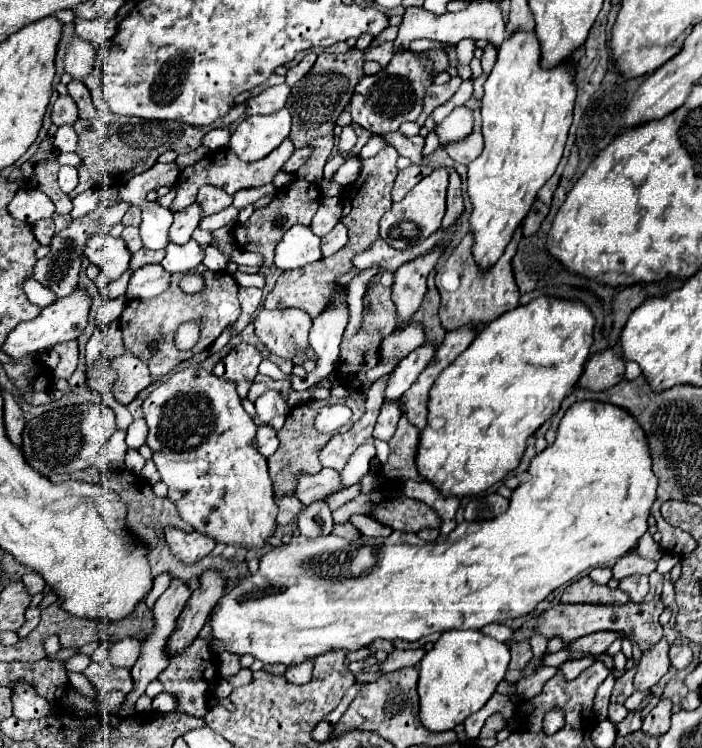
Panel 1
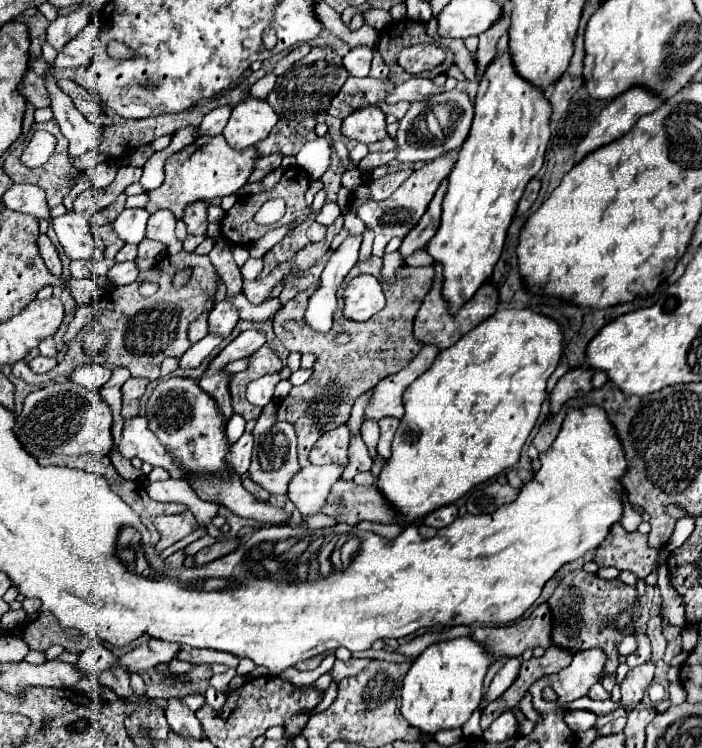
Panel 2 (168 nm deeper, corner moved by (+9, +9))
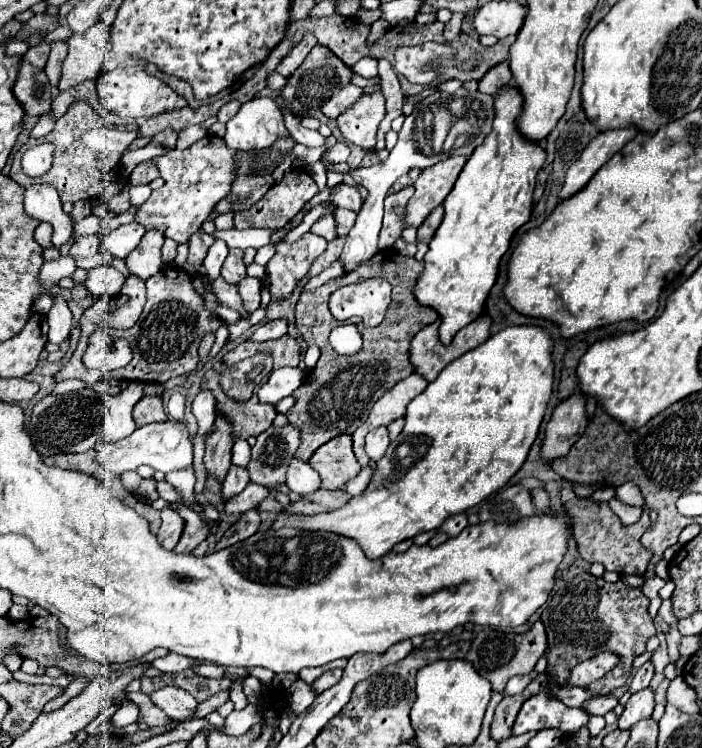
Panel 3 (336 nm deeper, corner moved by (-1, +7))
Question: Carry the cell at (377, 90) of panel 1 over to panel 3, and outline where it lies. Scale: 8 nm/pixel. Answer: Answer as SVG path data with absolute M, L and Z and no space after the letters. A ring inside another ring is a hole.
M345 85L343 89L337 89L323 105L321 105L321 113L325 117L337 117L339 113L343 113L349 105L353 105L359 97L363 95L363 89L357 85Z

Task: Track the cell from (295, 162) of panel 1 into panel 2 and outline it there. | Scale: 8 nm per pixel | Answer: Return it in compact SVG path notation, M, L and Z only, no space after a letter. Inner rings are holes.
M267 155L267 157L259 157L259 159L257 159L257 165L255 165L255 171L253 171L253 175L249 177L249 183L261 181L267 173L275 171L275 169L281 165L281 159L283 159L283 155Z

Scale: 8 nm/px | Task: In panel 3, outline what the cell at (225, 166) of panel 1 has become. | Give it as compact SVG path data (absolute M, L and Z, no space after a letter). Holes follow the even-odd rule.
M207 135L189 149L171 149L167 155L157 157L161 179L165 185L151 193L151 197L137 209L135 221L141 223L147 231L157 229L175 243L187 243L189 237L199 231L201 223L209 217L211 209L221 201L235 179L233 149L227 149L225 141L215 135Z

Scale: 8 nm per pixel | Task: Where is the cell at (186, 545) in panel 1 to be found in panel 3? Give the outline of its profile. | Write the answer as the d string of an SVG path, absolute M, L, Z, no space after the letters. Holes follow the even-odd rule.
M169 507L161 509L161 527L157 531L157 539L163 549L175 549L181 533L183 533L183 519Z

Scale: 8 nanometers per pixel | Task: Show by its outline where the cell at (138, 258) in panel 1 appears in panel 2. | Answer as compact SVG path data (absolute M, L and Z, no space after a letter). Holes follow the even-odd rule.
M143 239L139 243L139 257L157 257L165 249L163 243L153 241L153 239Z

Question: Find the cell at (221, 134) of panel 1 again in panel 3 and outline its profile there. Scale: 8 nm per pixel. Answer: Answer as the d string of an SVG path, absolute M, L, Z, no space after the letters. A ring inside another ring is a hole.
M229 101L227 105L223 105L223 107L219 109L219 113L217 113L219 121L221 121L221 123L227 123L227 121L229 121L237 111L239 111L239 107L241 107L239 101Z

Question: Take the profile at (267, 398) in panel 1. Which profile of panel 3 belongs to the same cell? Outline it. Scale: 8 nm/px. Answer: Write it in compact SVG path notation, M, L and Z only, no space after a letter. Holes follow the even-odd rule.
M281 367L269 375L269 381L259 389L259 401L275 405L283 397L291 395L305 379L305 371L299 367Z

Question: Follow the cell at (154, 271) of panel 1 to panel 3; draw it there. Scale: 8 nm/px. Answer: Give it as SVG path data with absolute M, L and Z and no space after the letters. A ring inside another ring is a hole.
M103 263L87 273L83 287L95 297L115 297L125 283L125 277L111 265Z

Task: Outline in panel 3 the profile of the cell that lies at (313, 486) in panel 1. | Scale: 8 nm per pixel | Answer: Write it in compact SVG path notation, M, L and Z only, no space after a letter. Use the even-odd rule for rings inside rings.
M291 425L279 429L269 427L265 433L261 433L251 449L253 455L247 465L249 479L269 489L285 481L287 465L299 447L299 435L301 433Z

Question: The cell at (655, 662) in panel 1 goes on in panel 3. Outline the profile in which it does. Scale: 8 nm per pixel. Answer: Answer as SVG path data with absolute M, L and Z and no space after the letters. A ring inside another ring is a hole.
M643 689L643 691L635 693L635 695L627 701L625 711L623 711L623 715L619 717L619 721L617 721L617 727L619 727L621 731L629 731L629 729L631 729L635 723L639 723L641 719L651 717L653 707L655 707L655 701L653 701L651 689Z

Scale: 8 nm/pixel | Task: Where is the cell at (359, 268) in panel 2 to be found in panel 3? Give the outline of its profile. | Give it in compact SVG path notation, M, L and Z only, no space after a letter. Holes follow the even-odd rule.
M381 249L375 253L369 261L361 263L357 269L313 289L303 291L301 301L297 303L297 331L307 343L315 343L321 349L321 357L317 361L317 367L309 371L305 383L295 389L295 407L287 413L287 419L291 425L295 425L301 431L301 445L295 451L295 457L301 461L309 461L309 457L319 449L323 443L331 441L337 435L353 433L361 423L367 421L367 415L377 399L381 399L395 383L403 381L413 373L413 367L409 363L409 343L411 339L427 325L437 321L437 313L433 309L421 307L413 297L413 285L423 271L423 261L417 261L415 257L405 257L397 249ZM361 277L383 277L393 287L391 305L387 309L387 317L383 323L371 329L359 329L363 335L363 347L355 355L339 355L327 341L331 329L341 325L337 319L333 319L327 303L329 295L343 285L357 283Z

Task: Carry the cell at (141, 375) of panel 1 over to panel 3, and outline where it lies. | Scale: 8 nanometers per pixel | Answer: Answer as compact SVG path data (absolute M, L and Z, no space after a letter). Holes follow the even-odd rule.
M145 395L133 409L133 419L137 427L157 423L157 421L167 421L167 415L163 411L163 401L159 395Z

